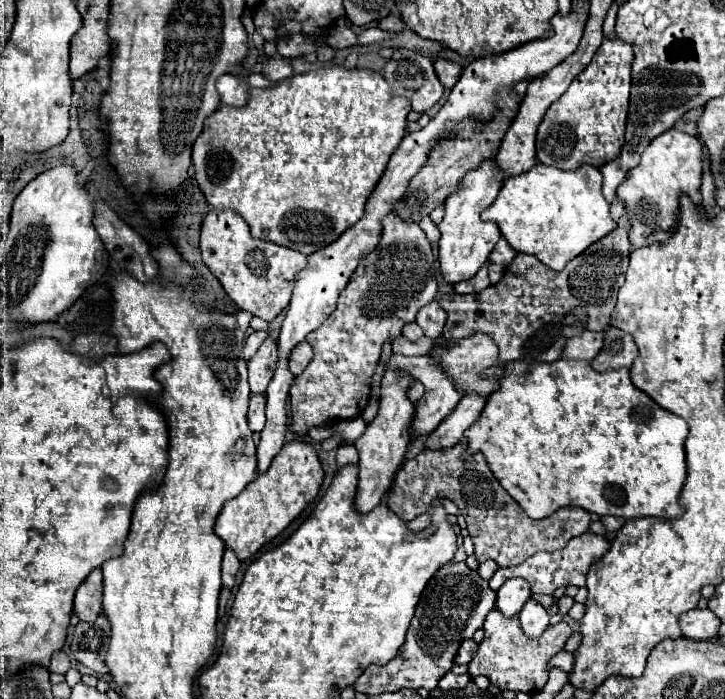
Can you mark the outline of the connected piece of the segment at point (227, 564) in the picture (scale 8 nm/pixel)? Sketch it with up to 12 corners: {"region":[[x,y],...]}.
{"region":[[231,549],[223,555],[223,585],[233,587],[241,561]]}

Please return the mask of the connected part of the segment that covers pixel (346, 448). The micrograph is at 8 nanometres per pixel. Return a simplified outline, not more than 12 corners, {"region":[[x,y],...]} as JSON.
{"region":[[355,445],[337,449],[337,467],[357,465]]}

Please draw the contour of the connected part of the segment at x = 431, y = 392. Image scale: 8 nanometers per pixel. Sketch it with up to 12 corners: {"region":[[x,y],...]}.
{"region":[[393,353],[387,369],[407,369],[425,387],[413,437],[431,433],[461,393],[431,357]]}

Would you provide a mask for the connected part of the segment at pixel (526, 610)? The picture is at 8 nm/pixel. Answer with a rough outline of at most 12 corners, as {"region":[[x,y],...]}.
{"region":[[529,599],[519,613],[523,633],[537,639],[549,625],[549,613]]}

